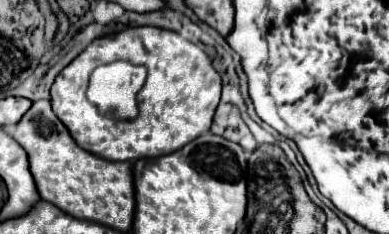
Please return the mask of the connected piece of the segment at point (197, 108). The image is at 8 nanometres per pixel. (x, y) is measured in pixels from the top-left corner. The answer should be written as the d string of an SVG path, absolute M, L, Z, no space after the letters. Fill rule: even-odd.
M136 26L118 34L108 34L106 38L96 38L56 76L50 96L52 110L70 130L78 146L106 160L134 162L176 152L202 132L208 132L220 102L220 88L222 80L212 68L208 54L196 44L164 28ZM110 60L128 60L130 64L144 64L148 68L146 82L140 90L140 114L136 120L116 122L110 116L102 116L84 94L90 72Z

